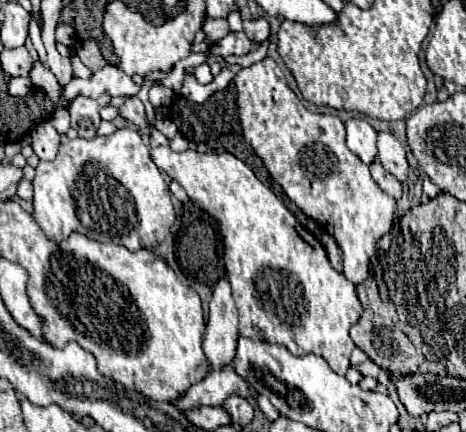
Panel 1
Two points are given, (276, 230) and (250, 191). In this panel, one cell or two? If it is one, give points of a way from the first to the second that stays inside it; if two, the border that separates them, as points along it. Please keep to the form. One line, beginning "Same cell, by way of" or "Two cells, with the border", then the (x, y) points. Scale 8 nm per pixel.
Same cell, by way of (262, 219)

